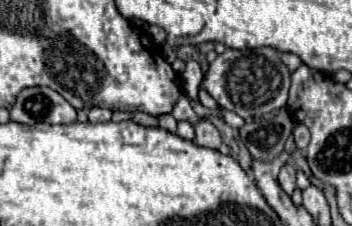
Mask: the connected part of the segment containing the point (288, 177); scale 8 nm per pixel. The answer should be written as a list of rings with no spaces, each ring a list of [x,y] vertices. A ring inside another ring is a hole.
[[[286,164],[282,170],[280,170],[280,176],[278,176],[278,182],[282,186],[282,190],[290,196],[296,188],[296,168],[292,164]]]

